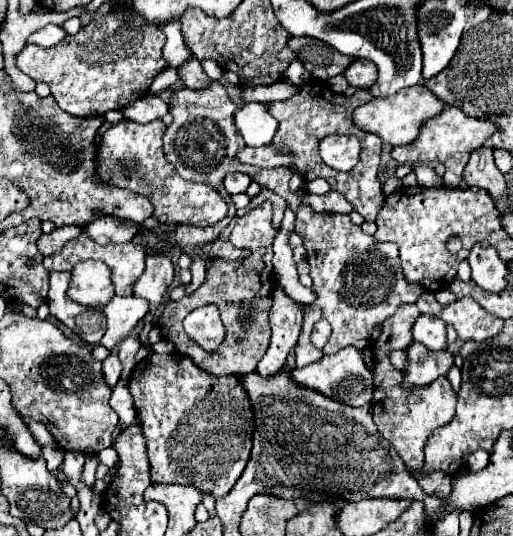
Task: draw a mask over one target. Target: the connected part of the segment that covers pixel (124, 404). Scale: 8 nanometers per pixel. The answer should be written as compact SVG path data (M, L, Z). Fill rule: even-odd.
M120 379L120 381L118 381L118 385L116 385L114 391L112 391L110 405L112 405L112 409L118 413L120 423L122 423L124 427L128 427L128 425L134 421L136 409L134 409L134 399L132 399L130 389L128 389L128 379Z

